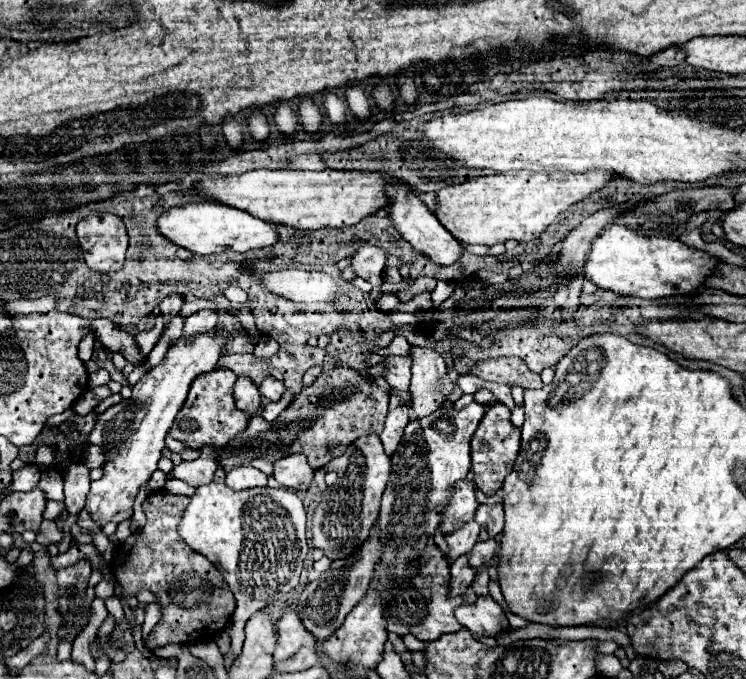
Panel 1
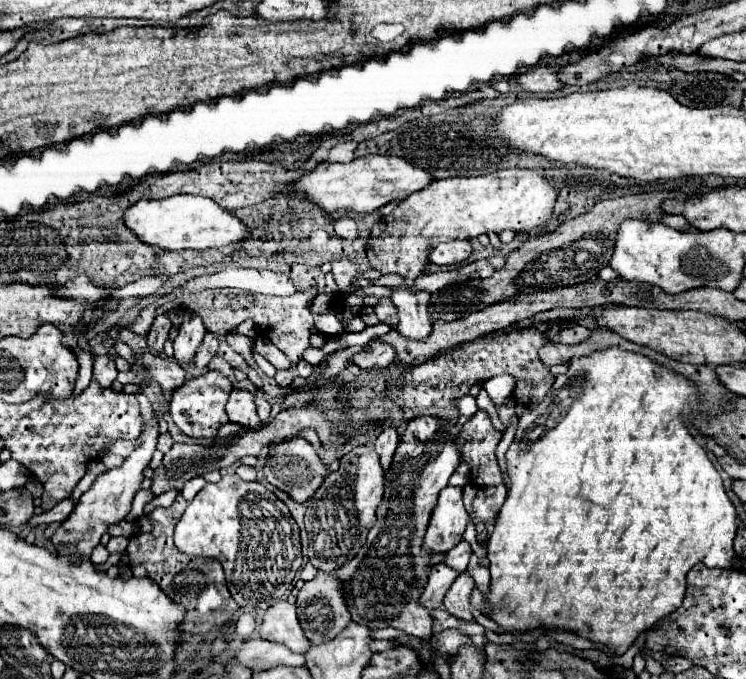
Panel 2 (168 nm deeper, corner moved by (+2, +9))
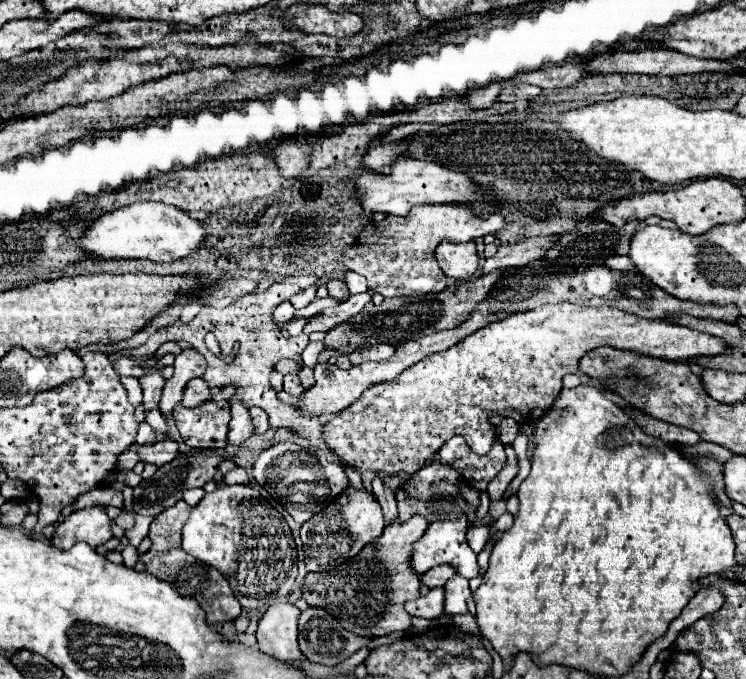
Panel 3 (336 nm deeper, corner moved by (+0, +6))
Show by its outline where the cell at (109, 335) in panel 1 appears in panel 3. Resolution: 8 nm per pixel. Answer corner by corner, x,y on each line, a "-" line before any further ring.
194,378
192,382
188,382
188,386
184,388
184,404
182,406
198,406
206,400
210,400
212,394
210,394
210,386
202,380
202,378

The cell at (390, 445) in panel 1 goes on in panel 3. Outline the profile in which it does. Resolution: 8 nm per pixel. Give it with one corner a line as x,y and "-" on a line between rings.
376,476
372,480
372,492
376,496
376,500
380,502
382,510
384,510
384,518
386,518
386,524
392,522
392,518
398,516
398,508
396,508
396,496
394,496
394,490
388,488
380,476

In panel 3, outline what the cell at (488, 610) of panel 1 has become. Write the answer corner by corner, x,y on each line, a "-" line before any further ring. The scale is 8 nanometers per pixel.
456,574
454,578
448,580
448,584
444,584
444,592
446,592
446,602
444,602
444,612
446,614
466,614
466,600
470,598
470,588
468,588
468,580
462,578
460,574

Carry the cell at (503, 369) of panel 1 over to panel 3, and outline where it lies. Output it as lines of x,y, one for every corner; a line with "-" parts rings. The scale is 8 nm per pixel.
570,302
546,304
530,312
510,314
500,322
492,322
482,330
466,336
450,350
426,356
394,380
380,382
380,386
370,386
352,406
344,408
338,416
326,422
324,440
328,448
332,448
340,456
340,460
356,468
358,472
370,470
388,476
396,476
400,472
416,472
440,450
444,442
448,442
456,434
462,434
476,454
486,454
494,442
494,430
488,422
490,412
510,416
518,424
534,424
556,400
562,388
562,378
566,374
578,372
578,360
582,358
582,354
606,344
674,362
690,362
700,356
718,356
728,350
728,344
722,338
672,324
668,320
648,320
608,306
588,308

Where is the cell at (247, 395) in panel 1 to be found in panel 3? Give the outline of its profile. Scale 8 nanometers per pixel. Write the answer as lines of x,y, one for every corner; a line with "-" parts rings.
232,400
230,408
232,408
232,420
228,424
228,442
240,446
244,440
248,440
254,434
252,416
240,400

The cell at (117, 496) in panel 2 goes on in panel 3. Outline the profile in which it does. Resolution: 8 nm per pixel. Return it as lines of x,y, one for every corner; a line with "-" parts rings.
92,506
72,512
54,532
52,544
60,550
72,548
76,542
86,542
92,548
106,544
112,538
112,520
108,518
106,506

